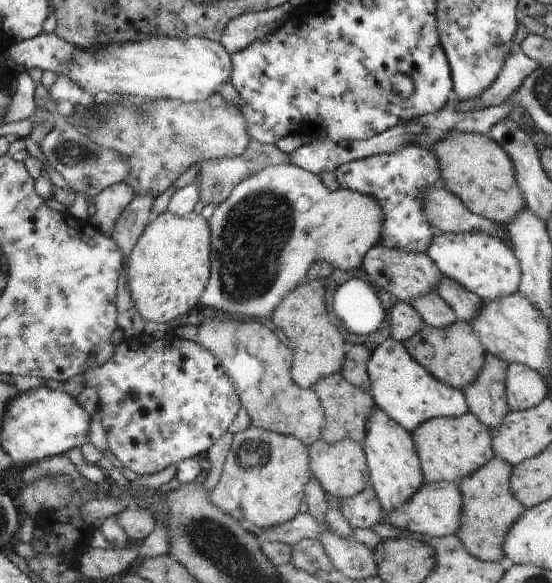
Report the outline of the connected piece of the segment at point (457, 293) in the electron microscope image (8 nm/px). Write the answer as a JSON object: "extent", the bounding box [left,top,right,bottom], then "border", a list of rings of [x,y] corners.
{"extent":[435,276,482,323],"border":[[[442,276],[440,282],[436,284],[435,293],[453,308],[458,321],[470,323],[476,314],[482,310],[482,299],[478,298],[470,290],[460,286],[448,276]]]}

